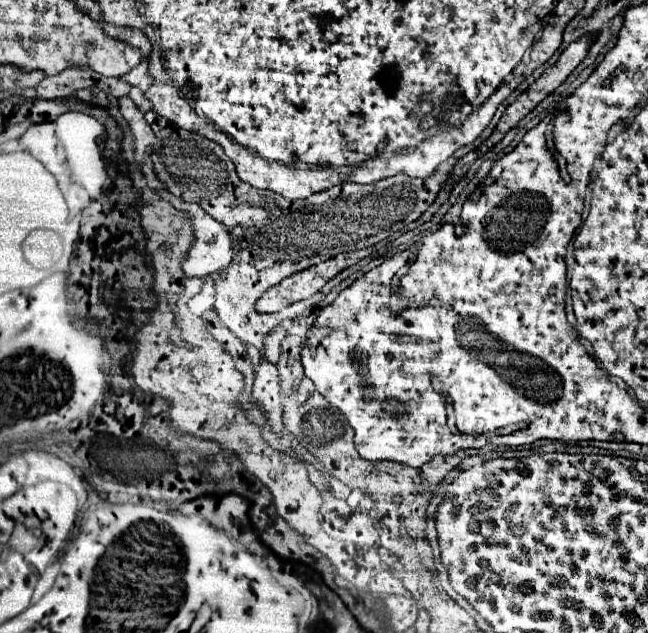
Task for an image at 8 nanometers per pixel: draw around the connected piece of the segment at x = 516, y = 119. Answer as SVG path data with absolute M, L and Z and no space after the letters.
M522 95L506 109L506 113L500 117L500 121L498 121L498 127L496 127L496 131L500 131L500 133L506 133L508 129L512 129L514 125L518 125L520 123L520 119L526 115L526 111L528 111L528 107L526 105L522 105Z

